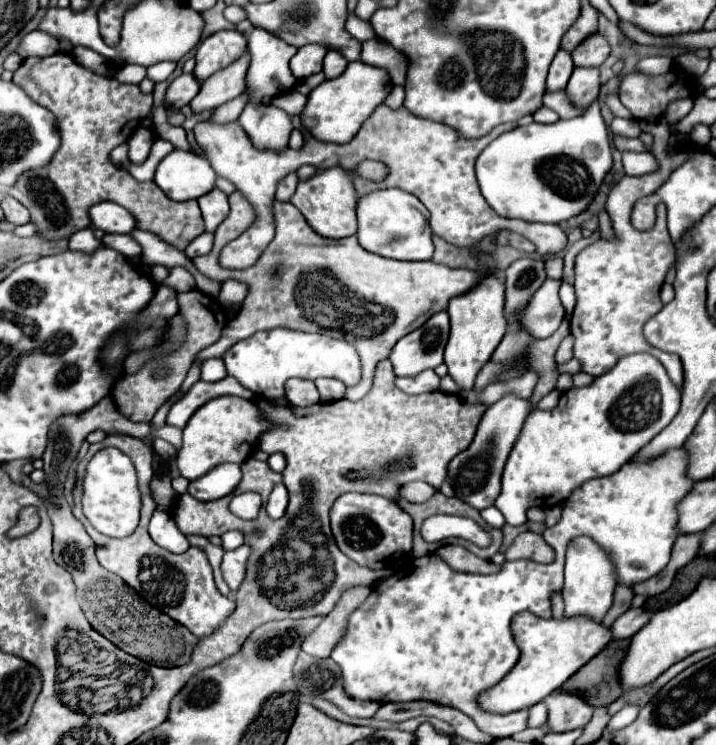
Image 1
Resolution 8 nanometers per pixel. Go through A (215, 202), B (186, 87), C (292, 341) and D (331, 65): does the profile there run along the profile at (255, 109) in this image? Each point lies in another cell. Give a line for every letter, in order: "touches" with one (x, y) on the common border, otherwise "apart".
A: apart
B: apart
C: apart
D: apart

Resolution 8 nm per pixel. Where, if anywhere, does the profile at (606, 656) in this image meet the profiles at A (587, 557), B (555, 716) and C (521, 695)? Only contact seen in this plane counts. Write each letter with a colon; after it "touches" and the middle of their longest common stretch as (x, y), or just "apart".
A: apart
B: touches (580, 695)
C: touches (586, 662)

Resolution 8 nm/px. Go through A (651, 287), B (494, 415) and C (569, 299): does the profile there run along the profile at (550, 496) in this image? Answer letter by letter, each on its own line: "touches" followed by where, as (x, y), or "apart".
A: touches (649, 354)
B: touches (514, 446)
C: apart

